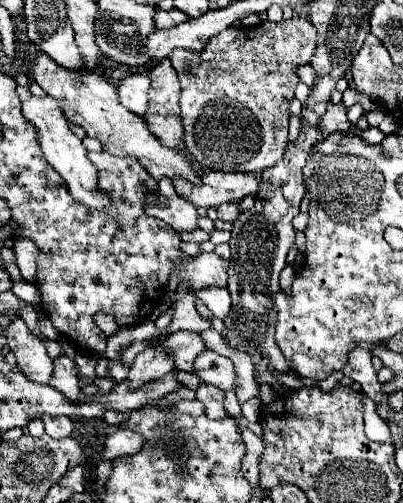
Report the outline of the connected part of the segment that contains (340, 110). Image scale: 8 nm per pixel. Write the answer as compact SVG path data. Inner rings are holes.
M327 104L327 112L319 118L319 130L323 136L329 136L331 132L347 132L351 128L351 122L347 118L347 108L343 104Z

